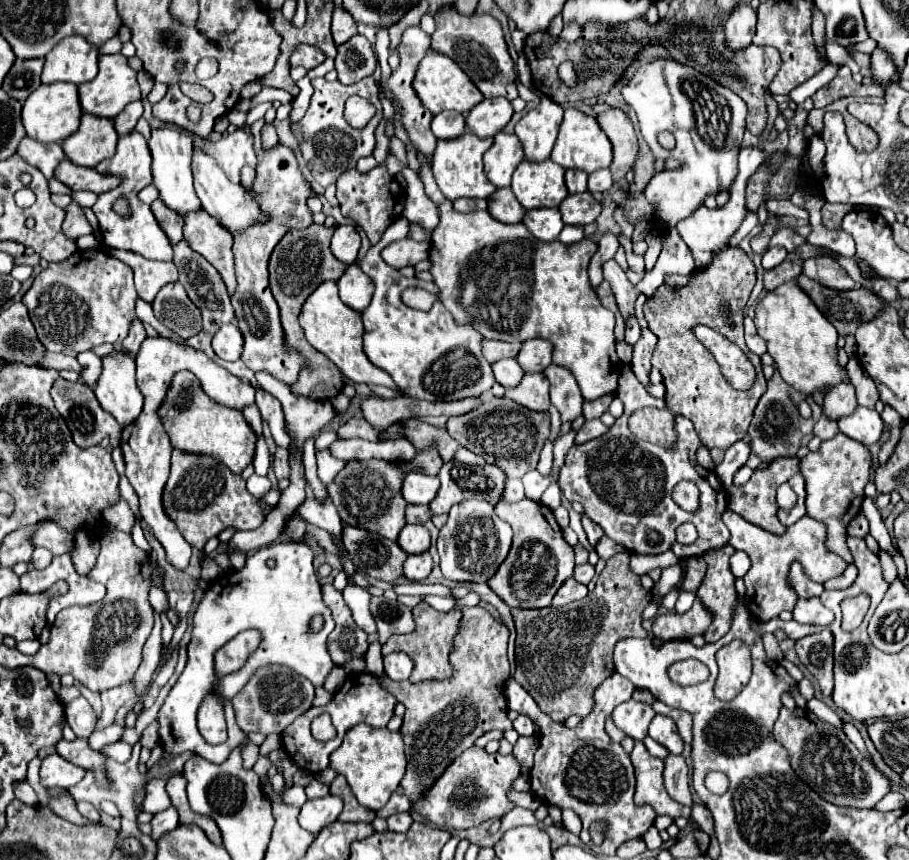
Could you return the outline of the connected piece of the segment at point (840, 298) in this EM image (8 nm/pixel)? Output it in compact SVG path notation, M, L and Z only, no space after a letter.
M800 275L796 281L842 337L854 335L858 329L858 321L860 325L872 321L884 305L884 301L868 287L834 291L820 283L812 283L812 279L808 279L806 275Z

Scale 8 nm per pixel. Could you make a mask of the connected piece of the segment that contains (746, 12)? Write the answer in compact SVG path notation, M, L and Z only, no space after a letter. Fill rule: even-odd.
M740 3L736 11L724 23L724 43L730 51L738 53L752 43L756 29L756 11L750 5Z

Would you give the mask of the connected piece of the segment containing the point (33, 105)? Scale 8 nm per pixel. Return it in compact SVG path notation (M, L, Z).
M42 83L36 91L32 91L22 107L22 123L26 127L28 137L40 143L60 143L68 135L72 135L80 127L82 107L78 103L78 87L74 83Z

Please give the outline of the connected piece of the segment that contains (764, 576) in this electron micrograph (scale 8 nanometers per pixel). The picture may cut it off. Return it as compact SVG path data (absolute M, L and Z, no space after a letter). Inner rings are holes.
M730 509L724 511L722 521L730 529L728 543L736 551L746 551L746 555L752 561L752 567L744 577L744 583L746 583L744 603L746 603L748 611L760 621L768 621L772 617L778 617L782 611L794 609L798 599L792 593L792 589L788 587L788 569L794 561L802 563L804 573L816 583L826 583L828 579L842 575L842 571L846 569L846 563L836 553L828 551L828 547L826 547L826 525L808 515L804 515L792 527L788 527L788 531L784 535L772 535L772 533L764 531L762 527L748 523L746 519L742 519L740 515L736 515Z

